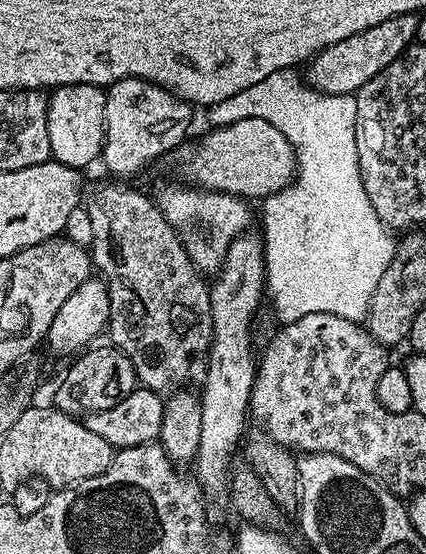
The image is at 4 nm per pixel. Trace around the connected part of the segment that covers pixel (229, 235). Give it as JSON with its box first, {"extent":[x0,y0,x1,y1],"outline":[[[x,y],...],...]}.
{"extent":[158,185,252,273],"outline":[[[195,185],[184,187],[164,187],[158,194],[160,212],[171,227],[176,228],[188,256],[192,258],[196,270],[201,273],[219,272],[231,243],[249,230],[252,215],[243,198],[226,192],[203,190]]]}

